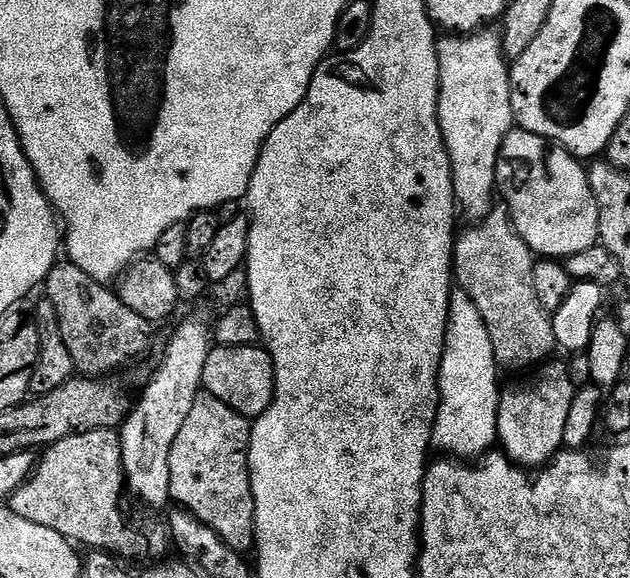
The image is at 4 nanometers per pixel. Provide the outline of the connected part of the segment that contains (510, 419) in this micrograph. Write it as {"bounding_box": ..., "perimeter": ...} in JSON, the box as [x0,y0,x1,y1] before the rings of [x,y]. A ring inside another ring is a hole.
{"bounding_box":[497,361,576,469],"perimeter":[[[561,361],[559,364],[552,363],[542,366],[536,372],[538,375],[526,383],[517,383],[509,388],[506,386],[497,406],[497,437],[500,450],[514,463],[526,469],[540,468],[564,446],[563,430],[576,390],[569,381],[566,364]]]}

